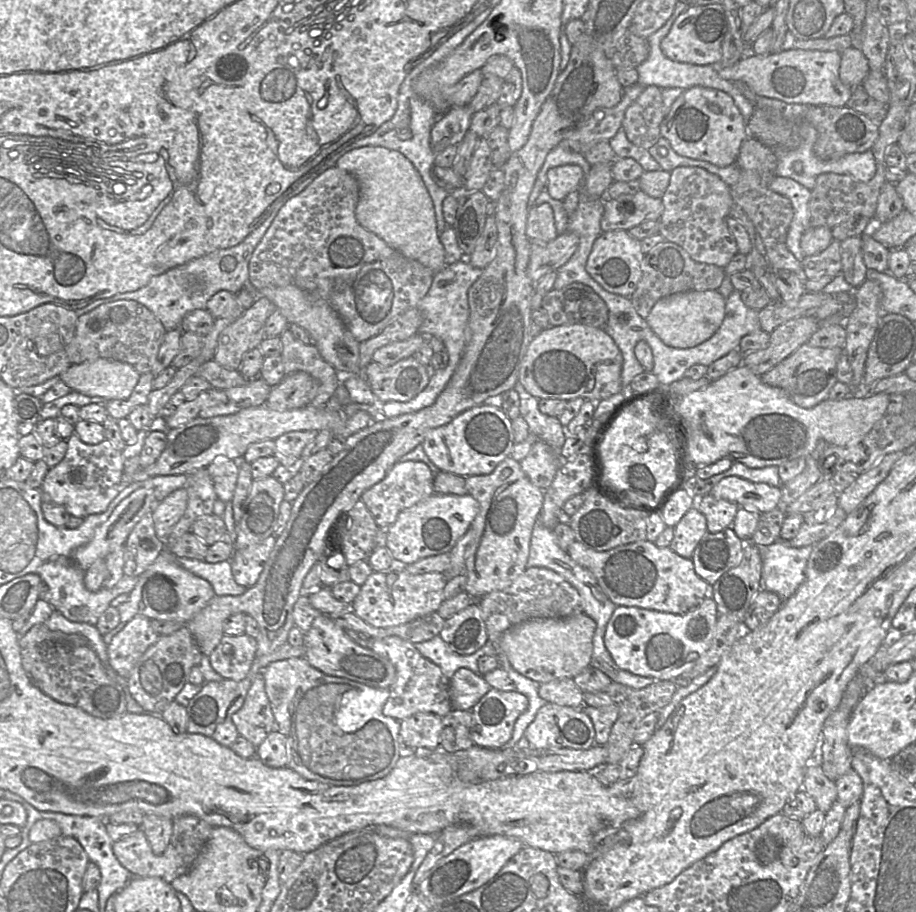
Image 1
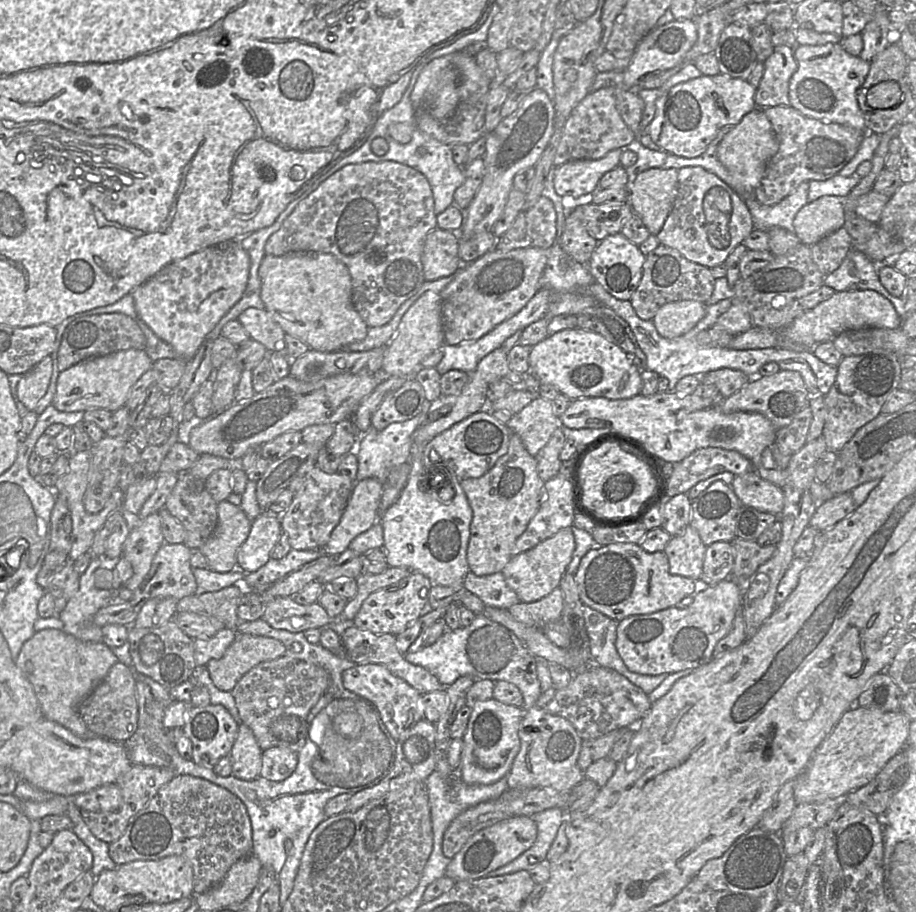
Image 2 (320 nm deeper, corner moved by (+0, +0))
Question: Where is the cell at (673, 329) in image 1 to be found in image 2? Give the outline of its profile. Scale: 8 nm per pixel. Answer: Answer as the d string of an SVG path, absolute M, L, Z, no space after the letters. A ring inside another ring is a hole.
M693 300L669 302L658 309L652 322L662 337L673 339L691 330L705 316L706 306Z

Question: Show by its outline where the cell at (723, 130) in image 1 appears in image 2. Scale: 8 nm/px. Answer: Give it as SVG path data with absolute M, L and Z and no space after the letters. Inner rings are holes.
M726 74L701 75L679 83L657 98L655 116L647 128L652 141L665 152L694 158L705 152L709 143L725 126L735 126L755 108L756 89L747 81Z

